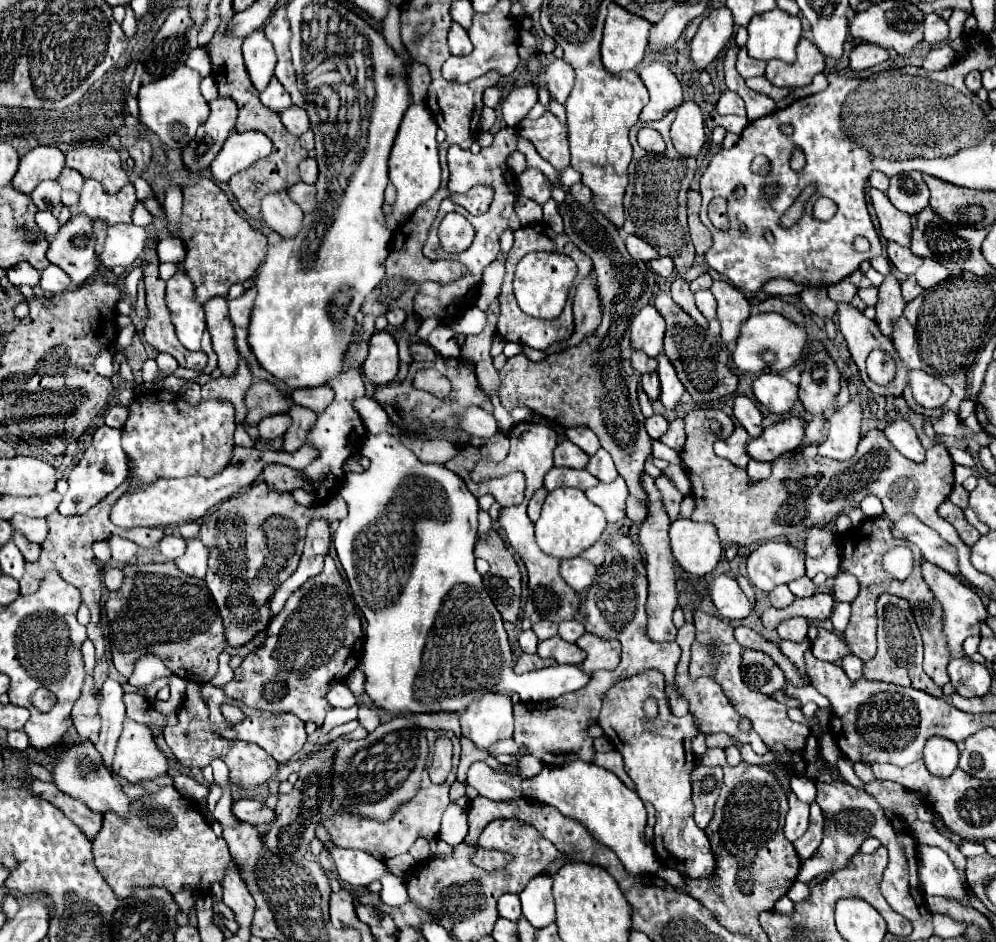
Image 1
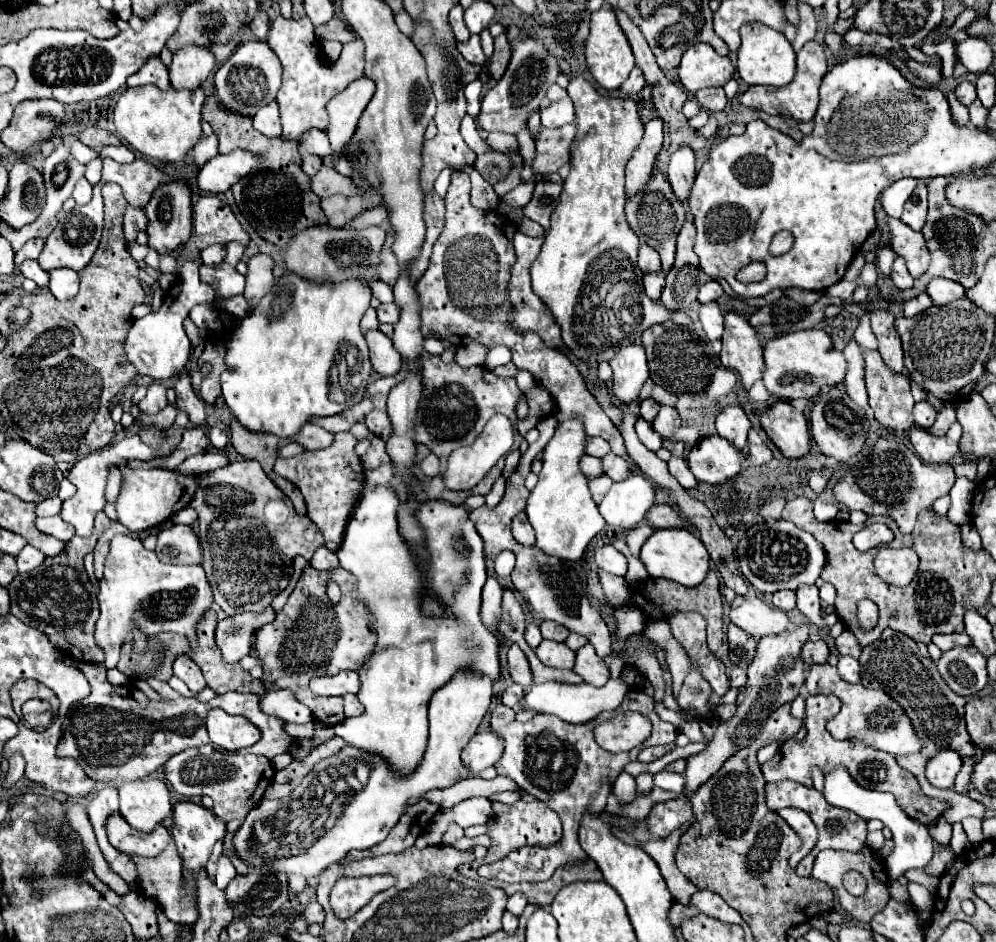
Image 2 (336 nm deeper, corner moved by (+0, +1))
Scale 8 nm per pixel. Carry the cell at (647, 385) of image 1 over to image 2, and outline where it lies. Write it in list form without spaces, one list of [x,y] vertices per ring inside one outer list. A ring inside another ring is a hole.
[[[644,398],[644,400],[640,402],[640,416],[642,416],[646,422],[652,422],[652,420],[656,418],[658,410],[660,410],[660,404],[652,402],[652,398]]]

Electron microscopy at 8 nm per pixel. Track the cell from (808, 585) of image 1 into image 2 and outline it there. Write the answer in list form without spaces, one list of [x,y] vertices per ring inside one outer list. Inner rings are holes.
[[[800,586],[796,590],[798,596],[798,610],[816,626],[824,626],[824,620],[820,616],[820,598],[818,598],[818,586]]]

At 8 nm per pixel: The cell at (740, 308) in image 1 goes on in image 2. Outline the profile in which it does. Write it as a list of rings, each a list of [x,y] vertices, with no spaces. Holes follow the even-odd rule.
[[[728,312],[724,322],[724,336],[722,336],[722,352],[720,362],[722,366],[740,374],[742,386],[746,390],[752,388],[756,380],[764,374],[764,358],[762,358],[762,344],[756,330],[744,320],[742,316]]]

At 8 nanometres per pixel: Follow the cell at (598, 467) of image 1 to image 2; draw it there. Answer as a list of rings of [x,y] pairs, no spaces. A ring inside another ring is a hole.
[[[614,452],[606,454],[606,456],[602,458],[602,464],[604,464],[604,474],[610,476],[614,482],[620,482],[620,480],[624,480],[624,478],[630,476],[630,466],[628,466],[628,462],[626,462],[624,458],[616,456]]]

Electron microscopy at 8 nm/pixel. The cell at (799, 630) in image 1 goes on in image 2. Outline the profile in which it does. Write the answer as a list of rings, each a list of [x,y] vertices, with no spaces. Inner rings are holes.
[[[818,640],[818,642],[806,642],[804,644],[804,650],[802,650],[802,658],[808,666],[812,664],[826,664],[828,662],[828,656],[830,656],[830,650],[826,646],[824,640]]]

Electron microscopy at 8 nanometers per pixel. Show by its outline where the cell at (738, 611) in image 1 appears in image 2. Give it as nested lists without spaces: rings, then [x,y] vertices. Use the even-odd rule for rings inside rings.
[[[748,596],[740,602],[740,606],[732,608],[730,620],[756,640],[772,634],[782,634],[792,628],[792,622],[786,612],[766,604],[758,596]]]

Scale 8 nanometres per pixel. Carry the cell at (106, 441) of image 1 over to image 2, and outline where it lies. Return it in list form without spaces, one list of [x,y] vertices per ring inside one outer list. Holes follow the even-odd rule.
[[[178,428],[178,430],[174,430],[172,438],[162,438],[162,452],[160,452],[160,454],[156,454],[148,444],[144,444],[144,442],[140,440],[138,434],[128,432],[126,438],[122,438],[120,442],[114,442],[114,444],[110,444],[110,446],[98,450],[98,452],[92,452],[92,454],[88,454],[88,456],[80,458],[80,460],[72,466],[72,470],[70,470],[70,474],[68,474],[68,480],[76,486],[76,494],[74,494],[72,498],[64,500],[64,506],[62,506],[60,516],[62,516],[68,524],[72,524],[72,526],[76,528],[76,534],[78,534],[78,536],[88,538],[88,536],[92,534],[96,514],[102,512],[102,510],[104,510],[104,504],[106,504],[104,492],[106,492],[106,480],[108,480],[108,472],[110,472],[110,468],[114,468],[114,466],[122,466],[122,462],[150,460],[150,458],[154,458],[154,456],[166,456],[168,450],[170,450],[170,446],[180,444],[180,440],[182,440],[182,432],[184,432],[184,428]]]

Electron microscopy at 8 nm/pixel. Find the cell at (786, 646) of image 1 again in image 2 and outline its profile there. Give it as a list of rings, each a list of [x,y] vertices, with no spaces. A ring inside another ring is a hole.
[[[808,696],[806,698],[806,710],[804,710],[804,728],[806,728],[806,736],[804,740],[796,740],[790,738],[786,740],[778,754],[760,764],[760,770],[764,774],[764,778],[768,782],[778,782],[782,778],[790,778],[802,786],[812,786],[812,776],[810,776],[810,768],[818,766],[822,770],[822,774],[826,776],[834,766],[844,766],[850,776],[854,778],[854,782],[858,782],[862,788],[868,790],[882,790],[882,792],[890,792],[896,796],[898,806],[914,820],[922,822],[922,824],[932,824],[936,822],[944,810],[948,808],[948,804],[936,800],[936,798],[928,798],[924,796],[924,792],[918,786],[918,780],[904,768],[898,766],[898,762],[894,760],[894,756],[890,756],[888,752],[880,752],[872,746],[866,744],[848,744],[848,742],[840,742],[834,740],[828,730],[826,730],[826,722],[832,718],[832,714],[836,714],[840,710],[840,700],[836,696]]]

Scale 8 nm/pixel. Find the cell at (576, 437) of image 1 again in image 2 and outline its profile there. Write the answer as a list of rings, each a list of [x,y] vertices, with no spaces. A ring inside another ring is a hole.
[[[586,438],[586,454],[604,458],[610,452],[610,444],[604,438]]]

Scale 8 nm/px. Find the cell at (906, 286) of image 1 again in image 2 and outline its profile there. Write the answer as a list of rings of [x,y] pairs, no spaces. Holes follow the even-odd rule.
[[[920,292],[916,298],[904,302],[904,316],[906,318],[914,318],[916,314],[922,314],[924,310],[928,310],[932,306],[932,300],[926,292]]]

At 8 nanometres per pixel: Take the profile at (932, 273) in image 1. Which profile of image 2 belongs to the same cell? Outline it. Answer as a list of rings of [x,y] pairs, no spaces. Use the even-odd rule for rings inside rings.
[[[934,278],[932,284],[928,284],[928,296],[932,298],[932,302],[936,306],[948,306],[960,298],[964,298],[964,288],[956,282],[948,282],[948,280],[942,280],[942,278]]]

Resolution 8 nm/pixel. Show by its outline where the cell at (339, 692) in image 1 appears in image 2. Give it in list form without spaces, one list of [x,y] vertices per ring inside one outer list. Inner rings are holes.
[[[346,694],[344,696],[344,714],[346,716],[360,716],[364,712],[364,706],[360,704],[356,694]]]

